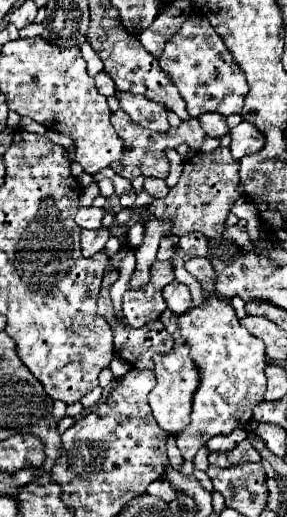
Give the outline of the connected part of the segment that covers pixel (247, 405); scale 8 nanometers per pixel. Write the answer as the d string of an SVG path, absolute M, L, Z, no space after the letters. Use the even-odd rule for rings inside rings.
M214 295L208 297L204 307L190 309L180 315L178 325L180 335L190 347L190 355L200 369L200 389L194 395L192 421L186 429L176 433L182 457L192 461L196 451L206 445L208 439L250 423L254 405L258 405L266 393L266 353L264 343L238 323L238 317L228 301Z

